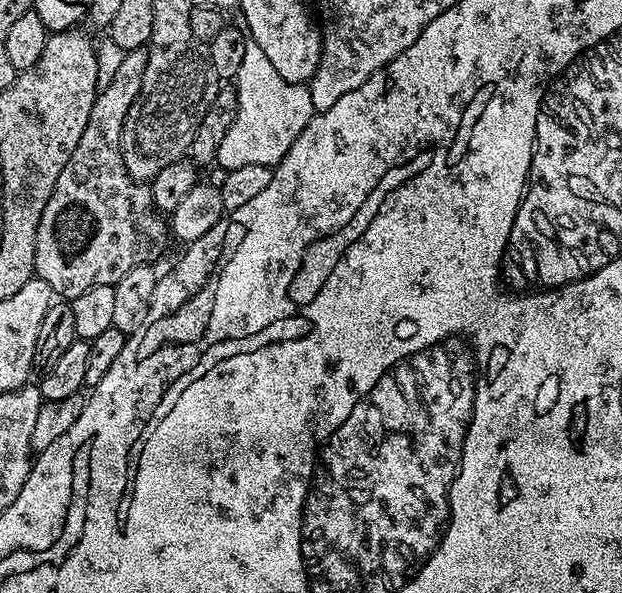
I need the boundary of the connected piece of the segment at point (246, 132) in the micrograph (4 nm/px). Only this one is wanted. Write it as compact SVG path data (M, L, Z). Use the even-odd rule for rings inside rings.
M247 44L236 79L236 89L236 120L220 143L217 165L222 165L223 171L244 168L247 164L264 164L273 168L285 156L288 148L292 148L296 136L304 132L306 125L315 116L310 87L284 80L284 76L280 76L276 68L272 68L268 56L264 56L258 46Z

